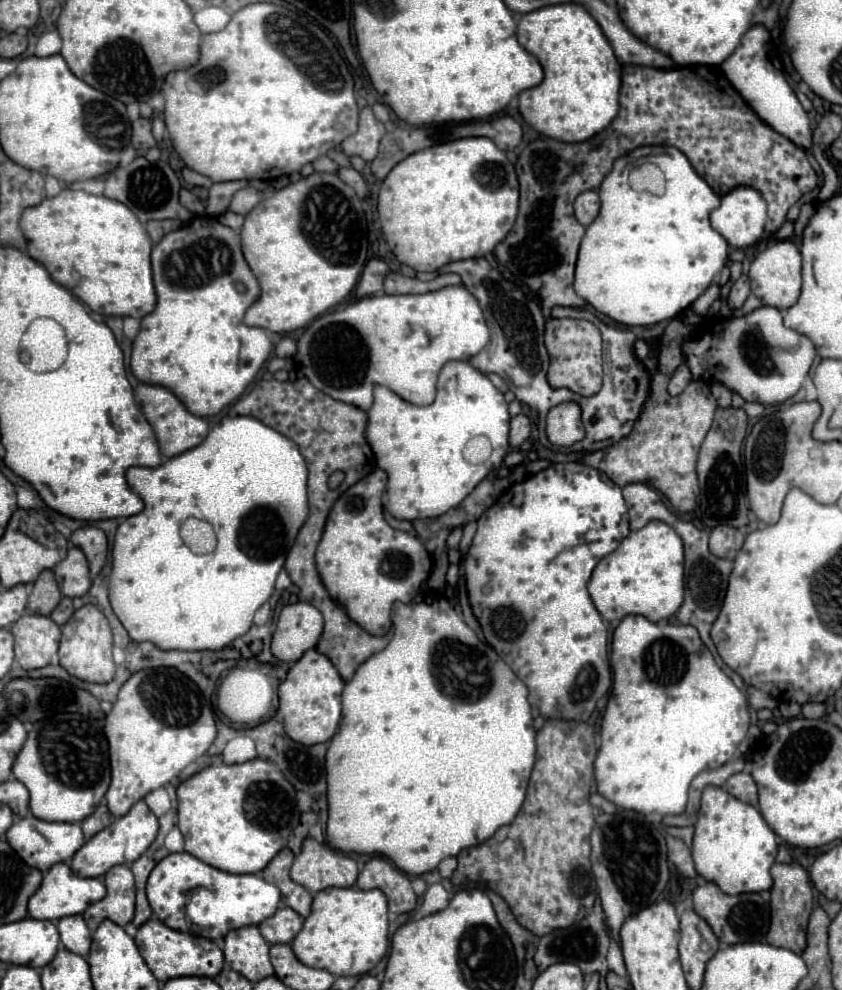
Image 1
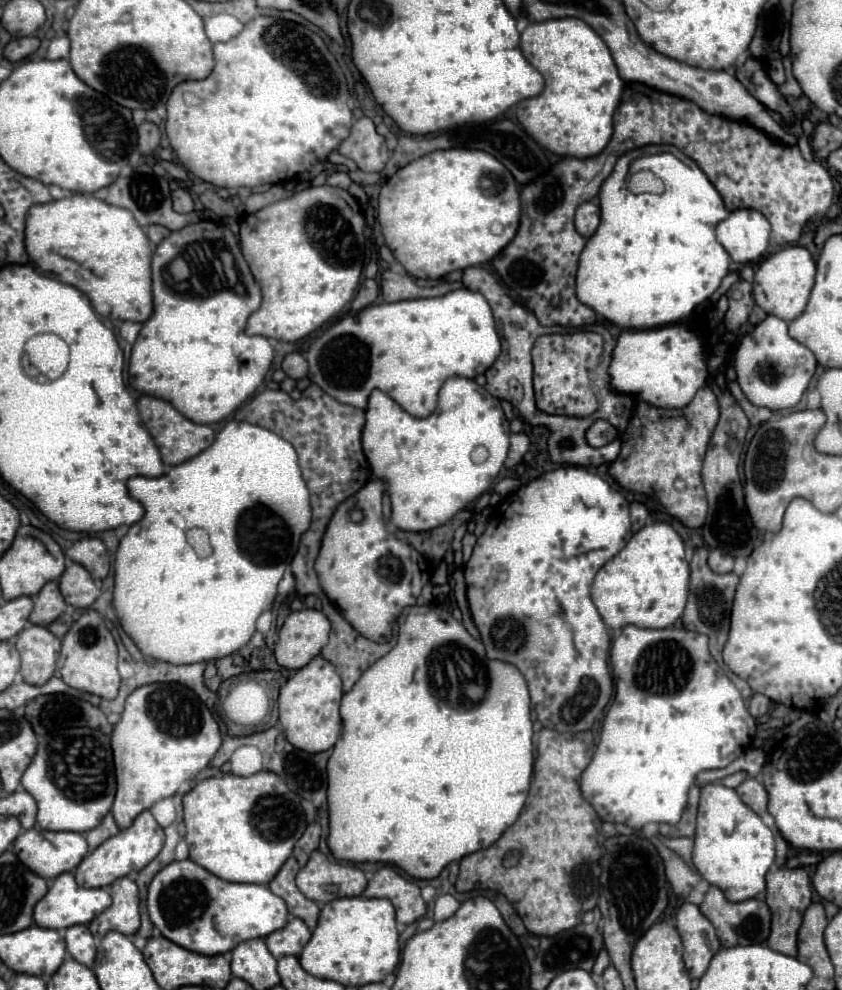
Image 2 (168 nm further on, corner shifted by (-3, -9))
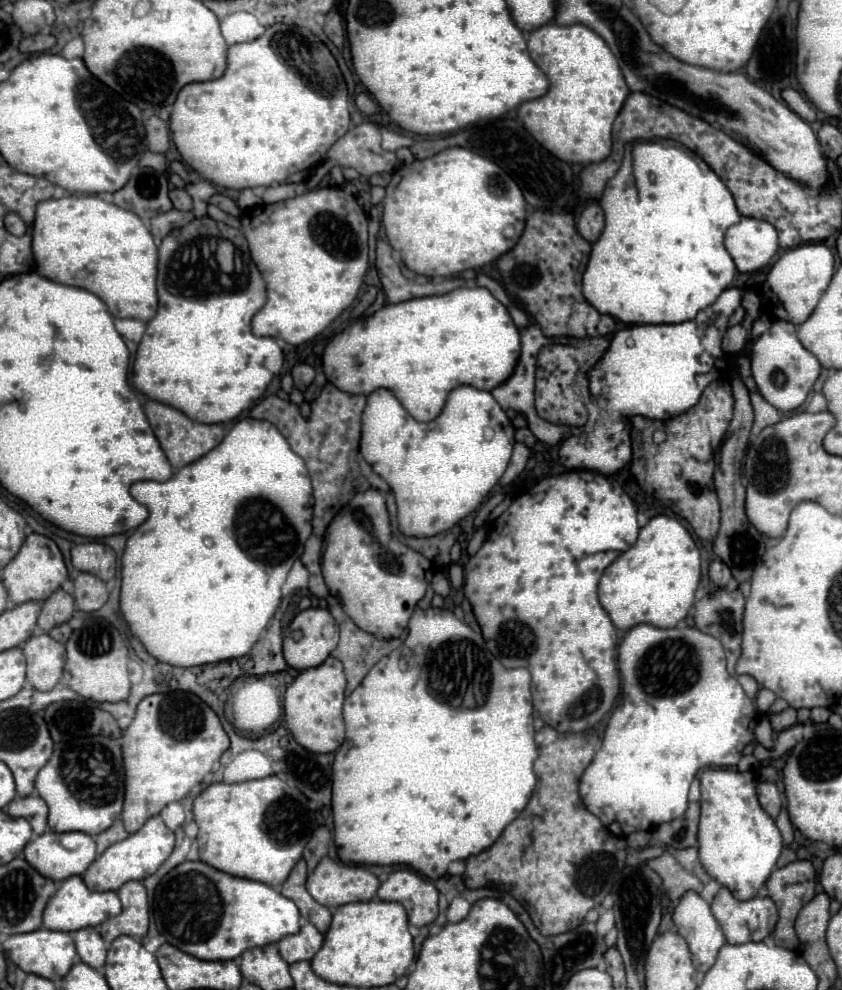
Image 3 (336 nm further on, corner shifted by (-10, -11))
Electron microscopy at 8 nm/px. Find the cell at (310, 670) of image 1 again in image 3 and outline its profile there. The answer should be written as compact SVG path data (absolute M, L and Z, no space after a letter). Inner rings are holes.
M328 658L316 668L300 672L284 696L284 720L294 740L310 752L336 752L345 740L342 704L345 700L346 676L338 658Z

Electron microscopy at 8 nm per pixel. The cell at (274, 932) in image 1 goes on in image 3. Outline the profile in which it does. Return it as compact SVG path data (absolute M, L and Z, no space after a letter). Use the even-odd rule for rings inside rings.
M304 924L298 934L286 936L278 942L278 950L288 964L300 960L312 960L314 954L322 948L324 936L316 930L314 924Z

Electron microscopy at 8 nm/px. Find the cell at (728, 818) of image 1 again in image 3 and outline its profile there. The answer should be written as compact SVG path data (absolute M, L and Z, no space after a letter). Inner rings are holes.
M708 768L700 774L700 826L698 826L698 856L704 870L726 886L738 900L750 900L756 896L758 888L764 886L770 876L776 860L784 848L782 836L774 824L774 820L762 810L756 794L756 774L752 770L738 772L730 768Z

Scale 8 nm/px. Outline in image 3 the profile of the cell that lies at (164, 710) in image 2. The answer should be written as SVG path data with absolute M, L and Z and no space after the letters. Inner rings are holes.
M170 692L170 694L152 694L146 696L138 704L138 712L122 736L122 754L124 754L124 772L126 772L126 796L122 822L126 830L132 834L142 828L142 824L160 814L160 810L170 804L182 800L192 786L200 784L202 778L212 770L212 766L220 760L220 756L228 750L230 740L214 714L214 710L202 702L196 694L190 692Z

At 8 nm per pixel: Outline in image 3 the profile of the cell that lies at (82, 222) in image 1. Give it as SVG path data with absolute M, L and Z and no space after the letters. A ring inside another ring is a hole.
M114 193L84 196L66 196L60 200L44 200L36 206L36 220L32 230L32 253L35 270L40 276L96 292L112 312L114 318L136 318L148 322L156 314L157 296L157 245L144 226L144 222L130 210L114 204Z

